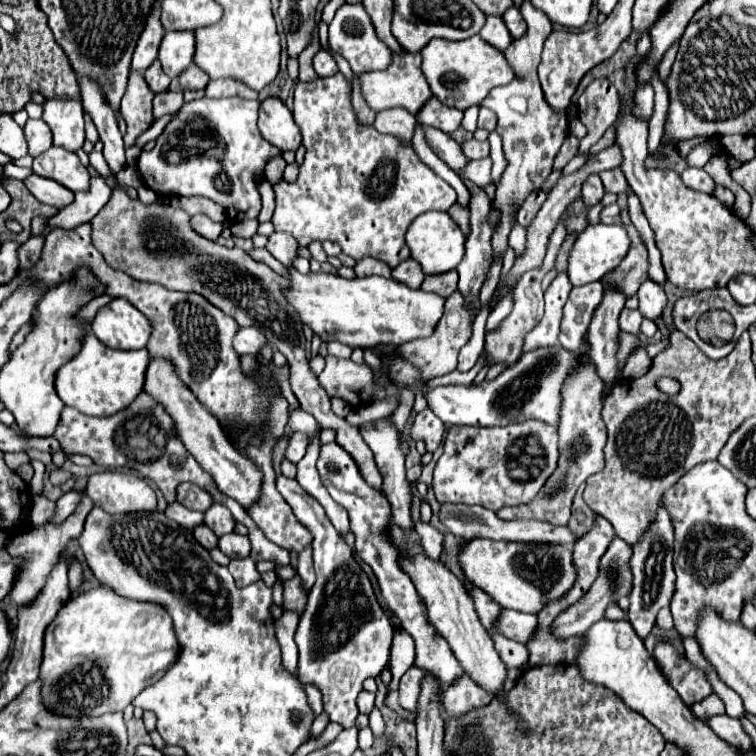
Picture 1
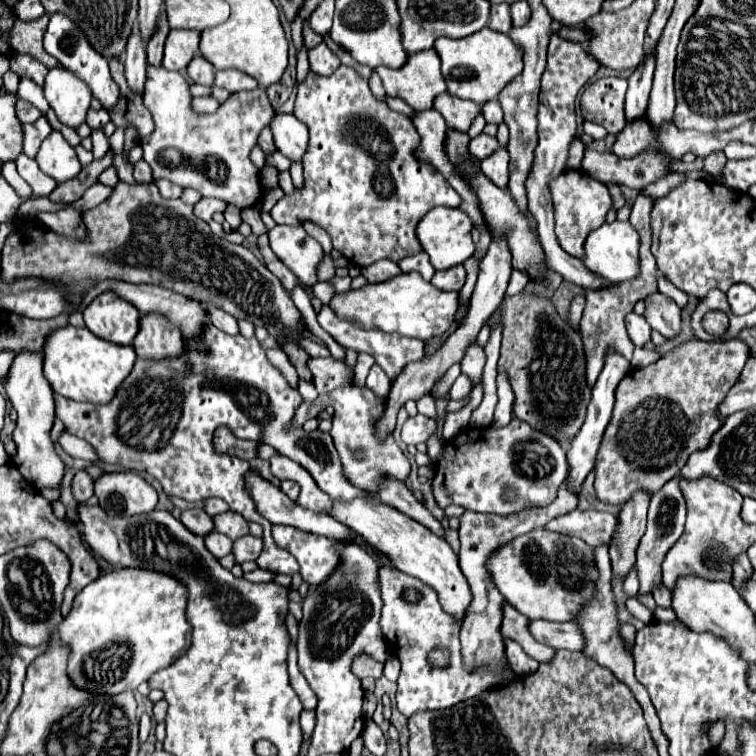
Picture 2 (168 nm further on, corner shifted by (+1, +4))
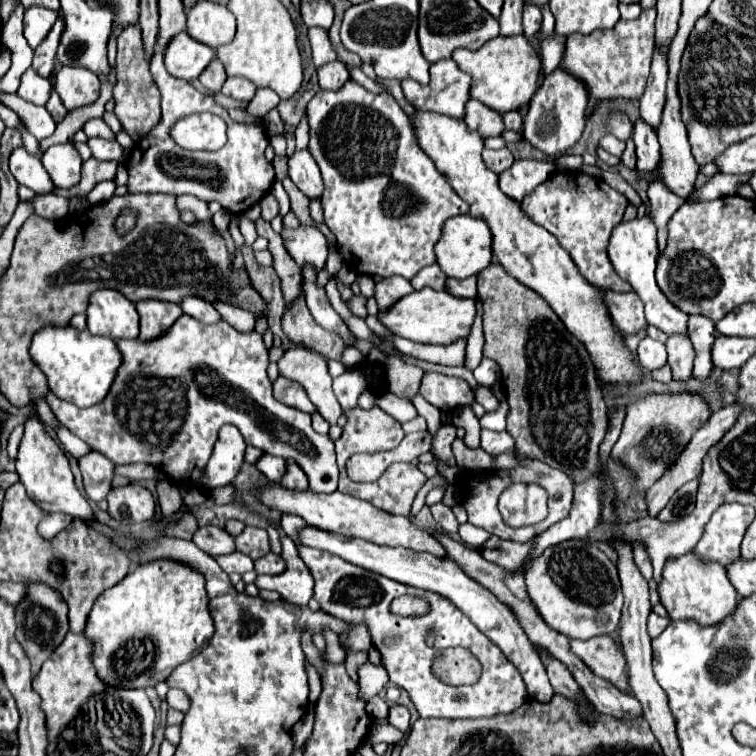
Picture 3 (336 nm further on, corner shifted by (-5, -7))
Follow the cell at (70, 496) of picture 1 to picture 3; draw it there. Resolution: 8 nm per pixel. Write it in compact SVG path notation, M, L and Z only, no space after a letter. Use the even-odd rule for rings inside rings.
M91 450L89 454L79 458L79 470L83 474L83 484L87 490L87 496L93 502L99 502L107 498L111 490L111 480L115 476L115 464L107 460L101 452Z

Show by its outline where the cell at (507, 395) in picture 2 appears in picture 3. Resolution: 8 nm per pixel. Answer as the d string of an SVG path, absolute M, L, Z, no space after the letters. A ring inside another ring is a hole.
M482 429L480 446L491 456L497 457L511 451L515 446L515 440L506 430L494 432Z

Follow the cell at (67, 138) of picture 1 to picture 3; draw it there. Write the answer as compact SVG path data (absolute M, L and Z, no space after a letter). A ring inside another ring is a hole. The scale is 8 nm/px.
M63 66L57 72L55 90L61 96L63 106L67 110L75 110L75 108L91 104L99 98L99 78L95 76L95 72L91 72L87 68Z

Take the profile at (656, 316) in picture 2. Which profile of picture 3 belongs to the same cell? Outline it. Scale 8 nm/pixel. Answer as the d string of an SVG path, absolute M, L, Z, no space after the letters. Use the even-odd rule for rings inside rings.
M671 336L665 346L673 378L687 382L693 374L693 360L695 360L695 350L691 346L691 340L687 340L687 336Z

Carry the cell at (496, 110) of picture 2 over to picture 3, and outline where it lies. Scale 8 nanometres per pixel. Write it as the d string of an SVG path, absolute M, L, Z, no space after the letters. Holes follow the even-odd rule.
M517 110L503 114L503 120L505 120L507 130L521 130L523 128L523 118L521 118L521 114Z

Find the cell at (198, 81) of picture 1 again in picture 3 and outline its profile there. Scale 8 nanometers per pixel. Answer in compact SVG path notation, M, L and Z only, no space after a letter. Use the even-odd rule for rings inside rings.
M213 58L211 64L209 64L209 66L203 70L203 74L199 76L199 82L201 82L207 90L211 90L213 94L221 90L221 86L223 86L225 80L227 80L227 72L225 72L221 60L217 60L217 58Z

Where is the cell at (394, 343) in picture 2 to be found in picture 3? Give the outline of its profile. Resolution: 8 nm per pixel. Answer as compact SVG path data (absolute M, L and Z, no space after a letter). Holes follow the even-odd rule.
M307 264L307 268L301 268L301 270L303 270L305 302L307 302L313 318L317 320L317 324L321 324L325 330L337 332L347 344L353 344L355 336L349 332L349 328L341 320L341 316L331 308L329 300L325 298L325 288L317 286L317 272L315 272L315 268L311 268L311 264Z

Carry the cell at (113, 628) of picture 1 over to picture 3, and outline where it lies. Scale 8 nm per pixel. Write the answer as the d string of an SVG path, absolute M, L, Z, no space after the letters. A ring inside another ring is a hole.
M167 558L139 564L119 584L103 592L93 606L85 628L85 634L95 640L93 664L99 676L115 688L149 688L161 680L167 680L179 664L195 656L201 644L213 636L213 632L215 626L209 614L209 596L205 590L203 574Z

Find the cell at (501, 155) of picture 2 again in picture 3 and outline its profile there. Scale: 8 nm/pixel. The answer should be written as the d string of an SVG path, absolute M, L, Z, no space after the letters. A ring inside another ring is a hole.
M517 160L509 170L499 174L499 186L509 198L521 202L523 196L527 196L535 186L543 184L551 172L555 172L553 162Z

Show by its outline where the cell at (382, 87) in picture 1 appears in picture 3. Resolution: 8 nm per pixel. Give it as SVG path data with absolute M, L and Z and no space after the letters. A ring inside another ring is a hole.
M453 60L431 64L431 82L427 86L415 80L401 82L405 98L417 110L439 112L453 118L465 116L465 104L471 98L471 76L463 72Z

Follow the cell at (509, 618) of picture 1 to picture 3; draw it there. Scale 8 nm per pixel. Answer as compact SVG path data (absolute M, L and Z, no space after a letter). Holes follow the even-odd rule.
M613 636L571 640L571 650L589 666L593 674L609 680L619 690L631 694L631 688L627 684L627 660L619 642Z

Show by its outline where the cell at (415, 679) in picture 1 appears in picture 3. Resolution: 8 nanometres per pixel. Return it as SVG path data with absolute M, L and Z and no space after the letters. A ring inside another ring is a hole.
M301 546L299 556L315 578L315 600L321 604L321 610L347 622L367 624L367 630L371 630L371 642L381 654L381 664L387 670L389 680L409 692L415 708L423 718L487 718L513 712L527 700L527 690L517 668L513 668L505 656L501 658L499 648L487 636L483 636L483 632L479 632L475 624L471 624L471 620L467 620L451 604L451 600L439 596L437 592L423 592L419 588L411 588L385 576L367 572L365 568L349 564L335 554L317 548ZM405 594L427 600L429 612L425 616L393 614L393 598ZM429 632L437 634L433 648L425 644L425 636ZM453 646L463 646L479 658L483 666L479 682L471 686L451 686L435 676L431 668L435 656Z

